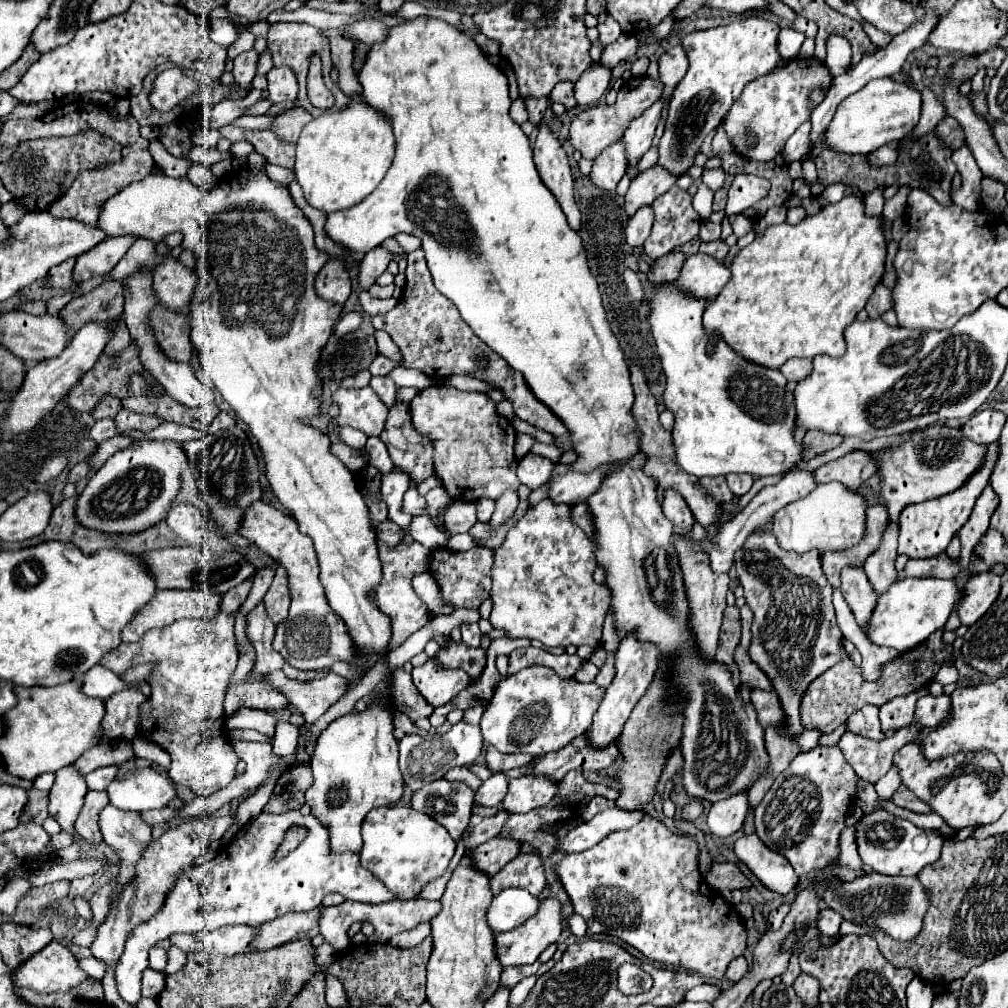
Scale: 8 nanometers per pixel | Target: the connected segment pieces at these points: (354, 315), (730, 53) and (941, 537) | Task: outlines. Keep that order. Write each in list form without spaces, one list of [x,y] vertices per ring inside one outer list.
[[[350,312],[350,316],[346,315],[343,320],[336,324],[334,333],[337,337],[343,337],[350,332],[356,331],[363,322],[363,317],[358,312]]]
[[[746,17],[726,27],[688,33],[682,39],[682,47],[688,55],[690,67],[684,79],[674,89],[664,135],[658,143],[656,165],[676,177],[684,175],[694,165],[694,159],[700,153],[702,139],[718,127],[726,111],[740,97],[744,85],[760,75],[770,73],[780,61],[780,55],[776,51],[778,31],[780,27],[764,17]]]
[[[992,443],[992,445],[988,445],[988,455],[986,455],[986,461],[984,461],[982,469],[978,473],[974,473],[962,489],[958,489],[954,493],[948,493],[944,497],[926,501],[926,503],[918,503],[918,505],[906,507],[900,513],[898,553],[900,555],[906,555],[910,559],[930,559],[930,557],[938,557],[940,553],[944,553],[946,547],[948,547],[948,543],[952,541],[952,537],[958,535],[958,531],[968,521],[978,495],[988,485],[988,479],[992,475],[996,457],[998,457],[998,443]]]

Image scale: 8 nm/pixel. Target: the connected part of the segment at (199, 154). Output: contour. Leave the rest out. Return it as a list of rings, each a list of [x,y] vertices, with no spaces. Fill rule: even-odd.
[[[194,145],[190,151],[186,151],[186,155],[182,155],[184,159],[192,161],[192,163],[200,163],[207,167],[211,167],[214,163],[222,161],[227,158],[233,158],[230,151],[225,151],[220,154],[217,149],[204,150],[204,147]]]

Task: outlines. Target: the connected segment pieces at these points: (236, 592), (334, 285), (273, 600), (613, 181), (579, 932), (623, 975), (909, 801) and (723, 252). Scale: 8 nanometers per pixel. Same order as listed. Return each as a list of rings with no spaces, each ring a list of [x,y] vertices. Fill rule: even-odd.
[[[248,579],[248,581],[240,583],[238,587],[222,593],[222,613],[234,613],[244,603],[250,589],[252,589],[252,581]]]
[[[330,259],[316,279],[316,293],[332,303],[344,303],[352,293],[352,279],[344,265]]]
[[[276,567],[274,581],[264,597],[264,605],[274,623],[280,623],[282,619],[286,619],[286,613],[290,607],[290,591],[288,591],[288,573],[284,571],[284,567]]]
[[[622,141],[606,147],[592,165],[590,171],[590,181],[594,187],[598,187],[604,193],[614,193],[618,181],[626,173],[626,155],[622,151]]]
[[[576,913],[570,915],[566,919],[566,923],[568,923],[568,929],[570,929],[572,935],[576,935],[576,937],[584,937],[586,935],[586,921],[580,915],[576,915]]]
[[[624,963],[618,967],[618,989],[622,993],[642,993],[650,989],[650,975],[644,973],[638,965]]]
[[[900,785],[896,789],[896,793],[890,797],[890,801],[896,807],[902,807],[902,809],[908,809],[908,811],[914,811],[914,813],[930,813],[930,807],[926,803],[922,803],[918,797],[914,797],[912,791],[908,791],[904,785]]]
[[[722,239],[710,241],[710,243],[702,243],[700,245],[700,253],[706,253],[706,255],[718,259],[718,263],[724,263],[724,259],[728,255],[728,245]]]

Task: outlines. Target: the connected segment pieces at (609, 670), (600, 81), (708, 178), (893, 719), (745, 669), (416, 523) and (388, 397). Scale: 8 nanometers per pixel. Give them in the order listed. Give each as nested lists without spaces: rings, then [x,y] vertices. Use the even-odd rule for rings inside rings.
[[[608,655],[608,659],[606,659],[604,667],[600,669],[600,675],[594,679],[594,683],[598,687],[608,687],[612,683],[612,679],[614,679],[614,655]]]
[[[592,63],[582,77],[576,81],[574,87],[574,97],[578,101],[580,107],[588,107],[600,101],[600,97],[606,93],[610,85],[610,69],[600,65],[600,63]]]
[[[706,169],[704,175],[702,175],[702,181],[712,189],[712,191],[718,191],[722,185],[724,185],[724,169]]]
[[[918,689],[910,695],[902,695],[898,699],[892,699],[888,701],[886,705],[880,707],[880,723],[883,732],[892,729],[892,731],[898,731],[900,727],[906,727],[914,721],[914,707],[916,707],[916,701],[920,697],[924,697],[928,693],[928,689]]]
[[[744,605],[740,609],[740,617],[742,617],[742,637],[740,643],[734,651],[734,663],[740,669],[740,683],[746,687],[758,687],[758,689],[770,689],[770,679],[766,675],[762,675],[762,669],[750,661],[748,657],[748,647],[750,647],[750,625],[752,625],[752,611],[748,605]]]
[[[416,515],[412,519],[410,535],[412,535],[414,541],[422,543],[430,551],[444,549],[446,547],[446,541],[448,541],[446,535],[444,535],[444,531],[434,521],[430,521],[426,515]]]
[[[372,377],[370,379],[370,387],[374,389],[374,393],[384,402],[390,409],[396,402],[396,385],[392,379],[388,377]]]

